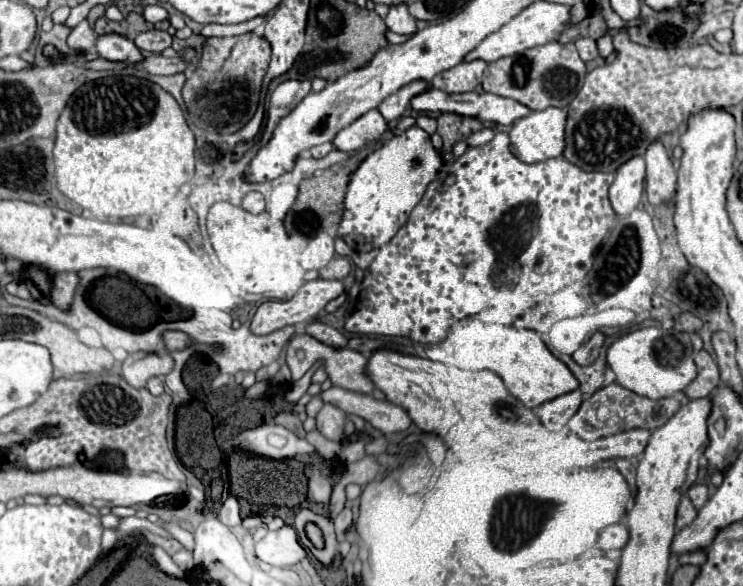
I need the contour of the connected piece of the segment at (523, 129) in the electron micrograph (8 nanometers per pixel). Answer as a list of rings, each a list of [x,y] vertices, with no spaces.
[[[546,108],[520,118],[510,130],[510,144],[516,158],[526,164],[558,158],[564,152],[566,112]]]

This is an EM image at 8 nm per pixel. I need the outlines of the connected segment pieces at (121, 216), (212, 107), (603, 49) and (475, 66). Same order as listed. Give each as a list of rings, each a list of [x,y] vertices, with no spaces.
[[[114,74],[114,76],[94,80],[94,82],[86,82],[66,102],[66,108],[60,114],[58,126],[56,126],[54,164],[56,164],[56,186],[58,186],[58,190],[64,196],[68,196],[72,202],[76,202],[88,216],[98,218],[98,220],[108,220],[108,222],[134,222],[134,220],[138,220],[142,216],[156,214],[180,190],[182,184],[192,180],[192,176],[194,176],[194,134],[188,128],[184,112],[182,112],[180,104],[174,100],[172,94],[168,94],[158,84],[154,84],[154,82],[146,80],[146,78],[132,76],[132,74]]]
[[[248,32],[234,38],[208,38],[204,44],[202,66],[182,88],[188,120],[208,132],[234,134],[256,112],[260,84],[270,62],[270,46],[264,38]]]
[[[604,34],[598,38],[598,50],[600,50],[600,56],[604,60],[608,60],[608,56],[614,52],[614,46],[612,46],[612,36],[610,34]]]
[[[474,60],[474,62],[460,62],[458,66],[440,72],[434,76],[432,86],[438,90],[444,90],[448,94],[452,92],[470,92],[476,90],[480,86],[482,80],[482,72],[486,70],[486,62],[484,60]]]

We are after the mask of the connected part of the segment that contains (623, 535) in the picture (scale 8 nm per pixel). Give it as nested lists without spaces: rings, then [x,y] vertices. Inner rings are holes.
[[[612,524],[612,526],[608,526],[608,528],[604,528],[602,532],[600,532],[600,538],[598,538],[598,548],[600,550],[612,550],[612,548],[616,548],[616,550],[620,550],[624,544],[628,542],[628,528],[626,528],[626,524]]]

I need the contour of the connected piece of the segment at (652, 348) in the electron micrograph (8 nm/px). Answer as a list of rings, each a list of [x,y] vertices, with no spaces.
[[[640,328],[620,336],[606,352],[606,364],[616,374],[616,382],[638,396],[660,400],[682,392],[694,378],[696,366],[692,360],[692,344],[686,332],[662,330],[662,328]]]

